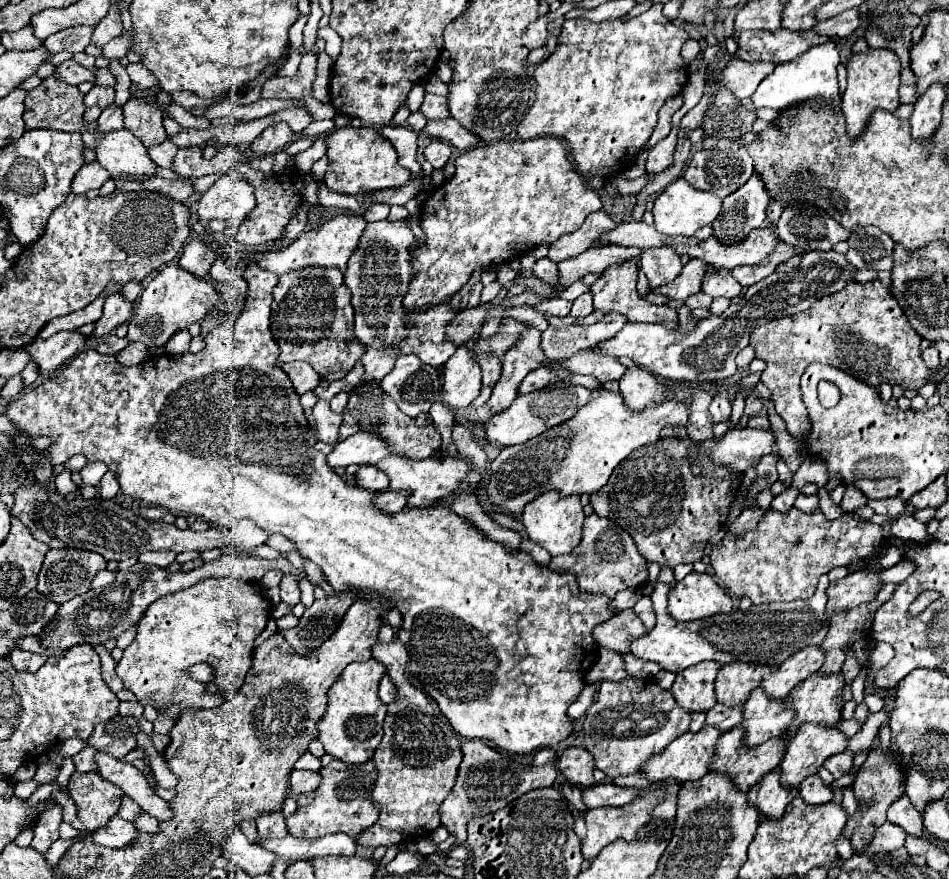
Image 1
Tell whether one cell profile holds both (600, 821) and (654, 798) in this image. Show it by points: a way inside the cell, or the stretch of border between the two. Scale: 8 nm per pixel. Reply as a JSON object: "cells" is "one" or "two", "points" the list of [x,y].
{"cells":"one","points":[[614,823]]}

